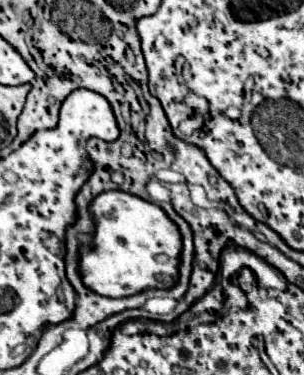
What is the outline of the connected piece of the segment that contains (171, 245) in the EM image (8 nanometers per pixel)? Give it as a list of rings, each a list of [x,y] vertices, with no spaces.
[[[111,190],[111,192],[99,194],[91,202],[91,210],[95,216],[93,248],[91,248],[91,244],[83,248],[81,264],[79,264],[83,284],[87,288],[91,288],[93,292],[97,292],[101,296],[125,298],[125,296],[133,296],[133,294],[139,294],[149,288],[169,290],[171,286],[175,286],[175,282],[179,280],[183,242],[181,242],[181,232],[179,232],[177,224],[165,214],[163,208],[159,208],[157,204],[143,200],[135,194],[129,194],[123,190]]]

